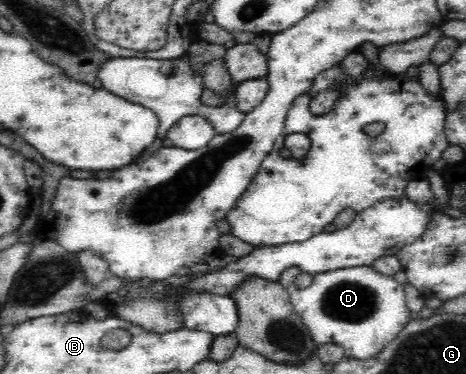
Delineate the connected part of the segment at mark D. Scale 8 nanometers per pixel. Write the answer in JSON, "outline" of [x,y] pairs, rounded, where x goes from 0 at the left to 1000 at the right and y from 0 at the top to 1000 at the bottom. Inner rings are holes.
{"outline":[[[755,711],[672,733],[672,754],[646,773],[633,759],[644,727],[637,714],[618,717],[597,754],[620,783],[631,832],[655,864],[672,922],[680,928],[719,920],[736,928],[745,957],[800,957],[880,858],[867,765],[835,735],[813,733],[800,714]]]}

